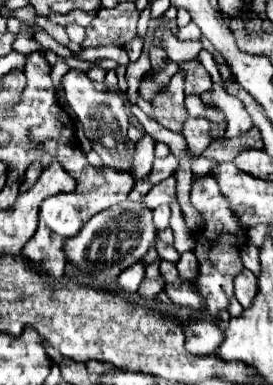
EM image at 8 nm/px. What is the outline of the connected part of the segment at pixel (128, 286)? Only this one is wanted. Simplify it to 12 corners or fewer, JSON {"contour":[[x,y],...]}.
{"contour":[[138,261],[118,277],[121,292],[137,292],[144,278],[144,265]]}

